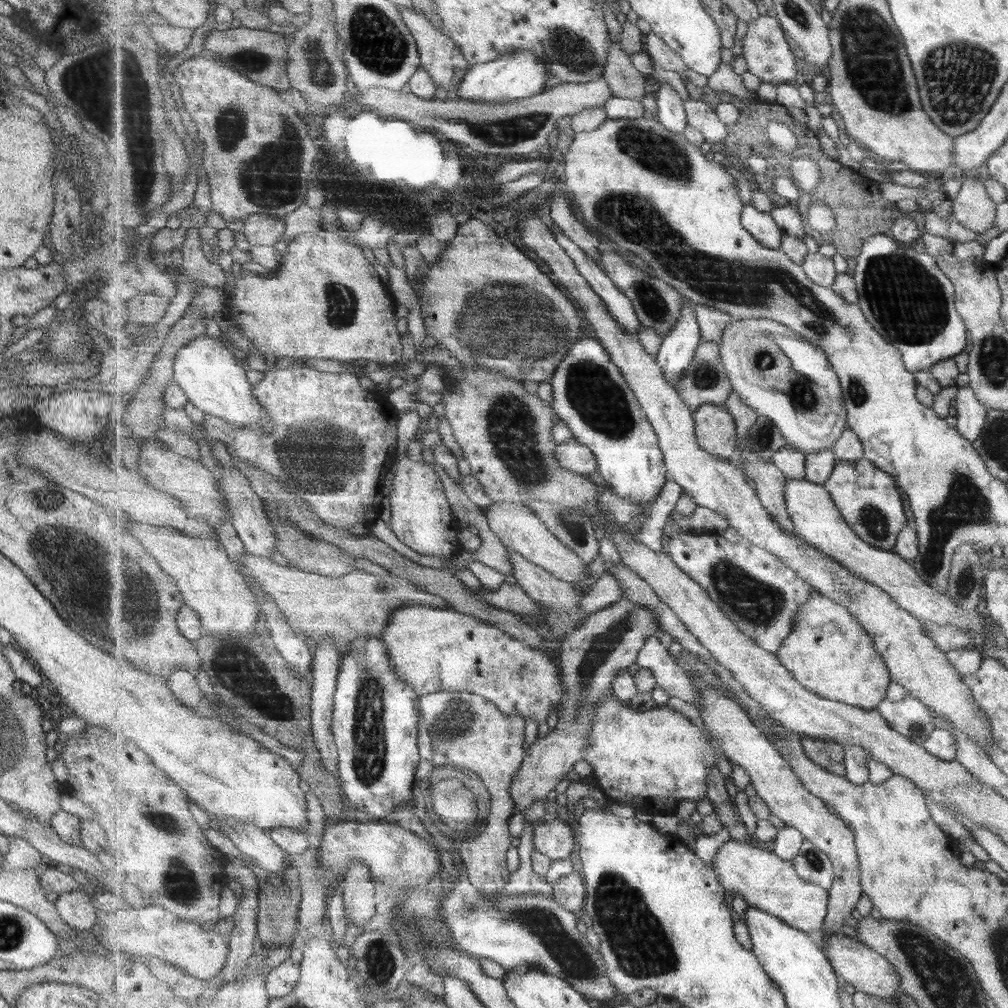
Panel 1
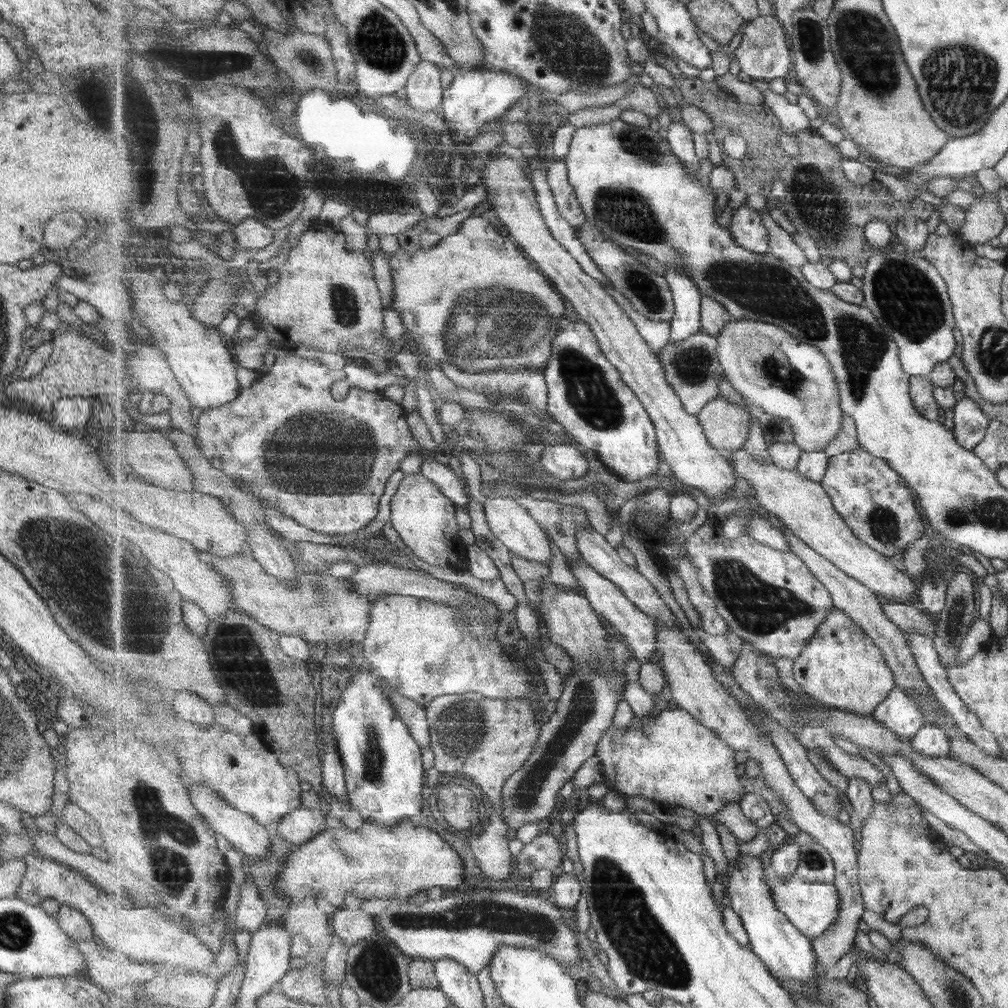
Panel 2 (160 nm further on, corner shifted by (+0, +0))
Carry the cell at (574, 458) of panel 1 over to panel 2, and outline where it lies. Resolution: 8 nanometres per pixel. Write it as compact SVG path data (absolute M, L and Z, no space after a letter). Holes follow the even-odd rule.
M569 444L547 445L541 453L541 463L545 474L554 477L555 481L579 479L589 472L589 464L583 451Z

